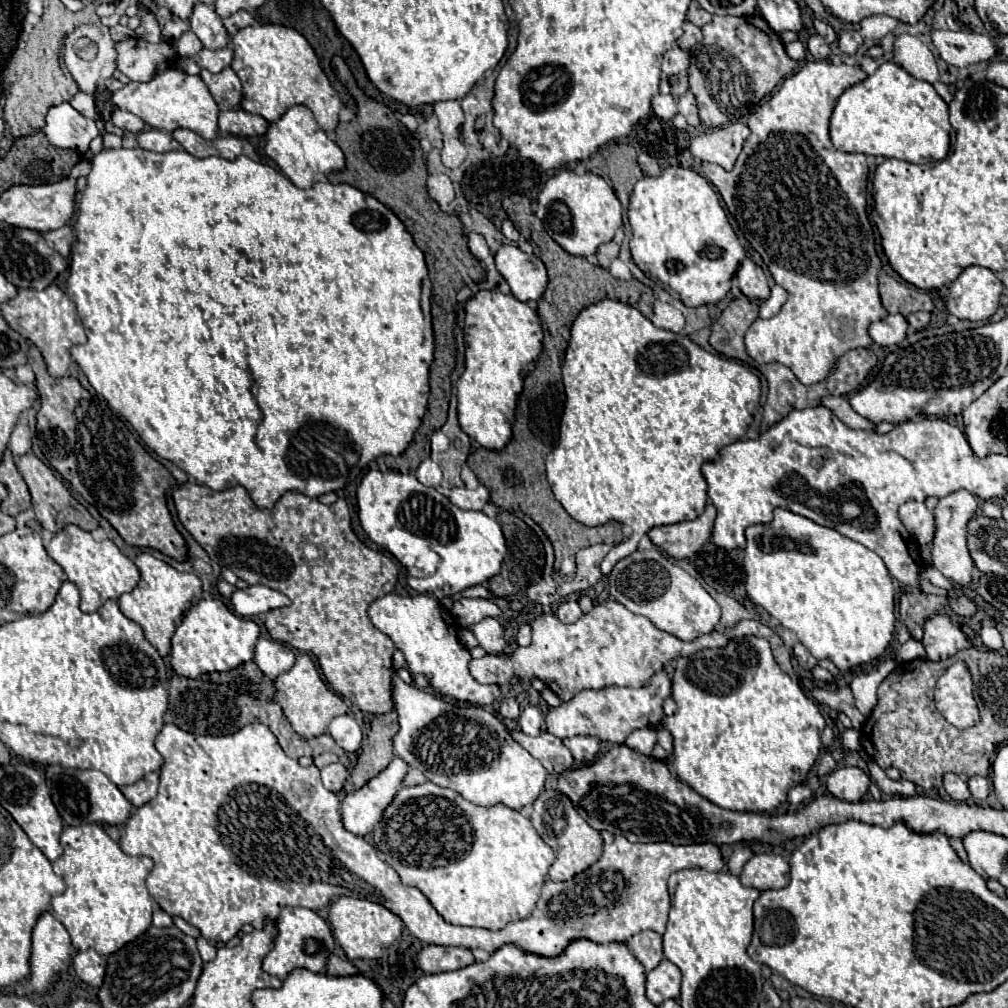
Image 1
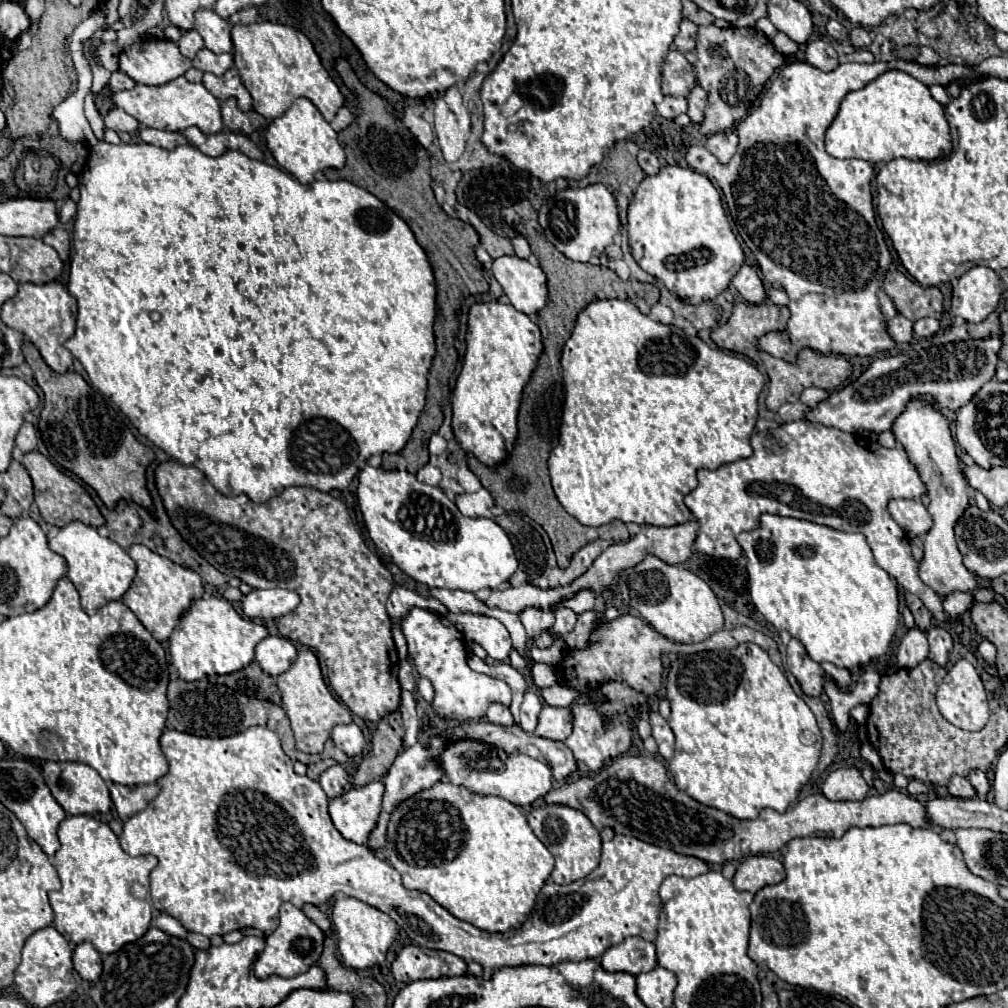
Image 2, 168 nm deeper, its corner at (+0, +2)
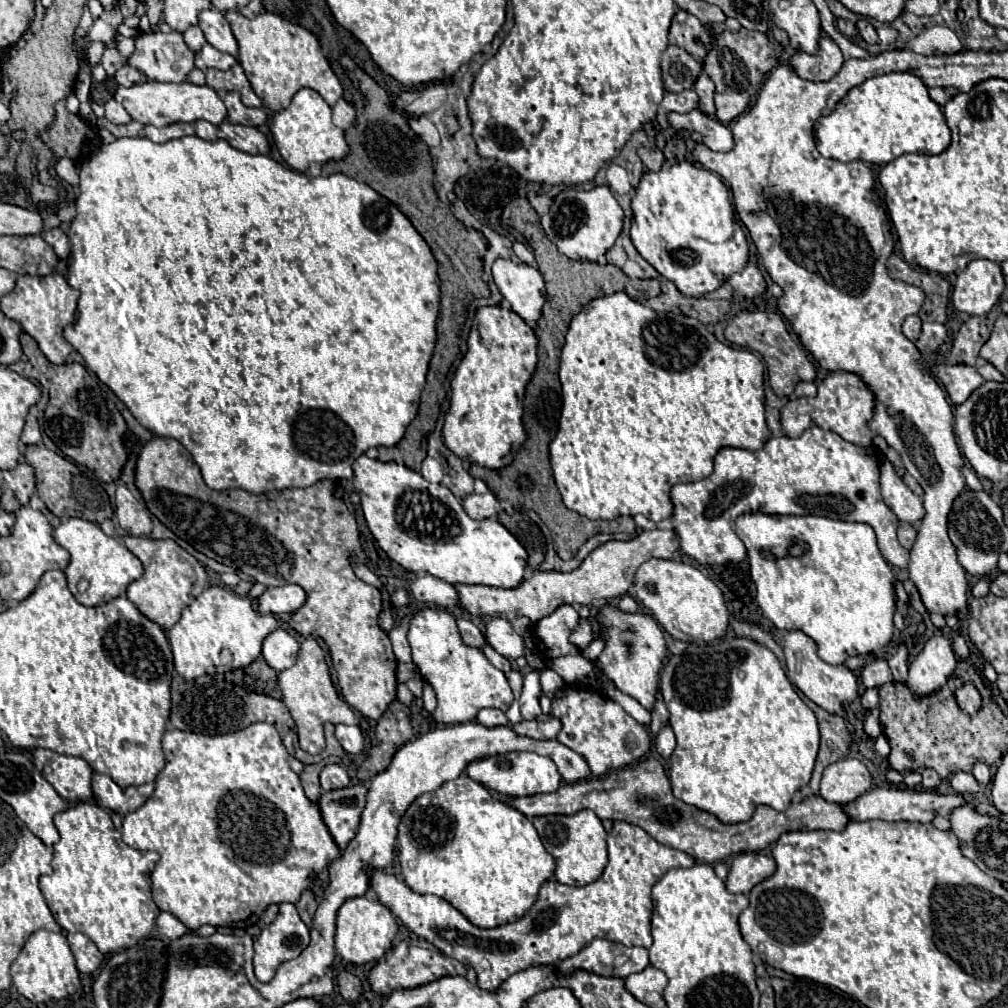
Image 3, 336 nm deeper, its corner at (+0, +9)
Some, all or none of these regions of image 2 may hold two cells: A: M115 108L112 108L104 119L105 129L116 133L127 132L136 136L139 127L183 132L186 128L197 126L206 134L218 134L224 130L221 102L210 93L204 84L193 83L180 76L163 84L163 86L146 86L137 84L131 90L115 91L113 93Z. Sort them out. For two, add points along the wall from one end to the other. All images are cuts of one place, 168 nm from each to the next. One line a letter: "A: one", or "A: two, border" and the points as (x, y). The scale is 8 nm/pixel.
A: two, border (115, 107), (129, 113), (140, 125)

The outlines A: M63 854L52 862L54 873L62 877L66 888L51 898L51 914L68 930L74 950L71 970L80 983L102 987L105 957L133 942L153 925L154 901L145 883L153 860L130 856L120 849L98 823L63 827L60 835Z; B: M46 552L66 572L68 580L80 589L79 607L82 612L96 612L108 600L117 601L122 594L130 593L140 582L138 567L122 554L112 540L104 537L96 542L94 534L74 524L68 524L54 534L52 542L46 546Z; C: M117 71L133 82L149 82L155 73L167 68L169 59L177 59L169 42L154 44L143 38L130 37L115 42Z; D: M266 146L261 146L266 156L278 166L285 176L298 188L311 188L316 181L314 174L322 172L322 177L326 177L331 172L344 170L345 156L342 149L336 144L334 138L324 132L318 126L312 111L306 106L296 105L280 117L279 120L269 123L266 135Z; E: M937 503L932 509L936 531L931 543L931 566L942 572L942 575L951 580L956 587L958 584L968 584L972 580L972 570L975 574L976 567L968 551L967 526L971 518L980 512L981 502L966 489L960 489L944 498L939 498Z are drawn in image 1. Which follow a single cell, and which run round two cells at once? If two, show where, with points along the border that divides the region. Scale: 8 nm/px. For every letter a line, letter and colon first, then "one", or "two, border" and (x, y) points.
A: two, border (74, 952), (92, 947), (104, 957)
B: one
C: one
D: one
E: one

